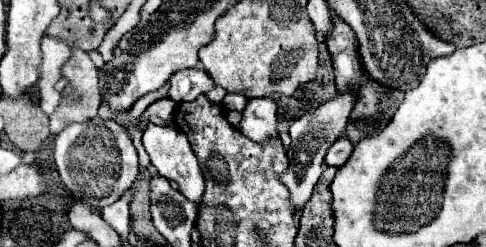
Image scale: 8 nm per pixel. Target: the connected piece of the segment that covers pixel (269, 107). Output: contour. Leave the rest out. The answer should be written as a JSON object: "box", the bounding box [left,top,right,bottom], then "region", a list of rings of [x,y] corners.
{"box":[239,98,277,142],"region":[[[253,98],[241,112],[239,132],[255,142],[265,142],[277,136],[277,104],[271,98]]]}

